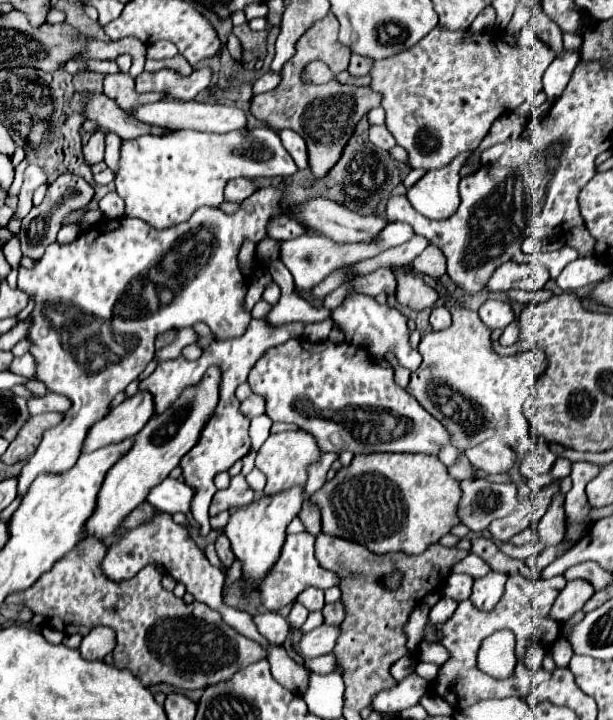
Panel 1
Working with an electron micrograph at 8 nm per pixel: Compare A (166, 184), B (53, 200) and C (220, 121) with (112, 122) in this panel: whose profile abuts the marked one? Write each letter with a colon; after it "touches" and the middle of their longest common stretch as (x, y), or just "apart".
A: touches (146, 134)
B: apart
C: touches (147, 123)

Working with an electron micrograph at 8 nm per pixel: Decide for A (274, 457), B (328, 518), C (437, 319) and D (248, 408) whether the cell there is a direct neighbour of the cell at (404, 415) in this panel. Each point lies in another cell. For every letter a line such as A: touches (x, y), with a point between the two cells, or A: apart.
A: touches (314, 437)
B: touches (396, 452)
C: apart
D: touches (263, 400)

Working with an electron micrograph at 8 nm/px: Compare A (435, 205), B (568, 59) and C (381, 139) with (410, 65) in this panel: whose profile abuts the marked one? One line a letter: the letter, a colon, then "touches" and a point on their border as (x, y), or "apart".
A: touches (450, 162)
B: touches (547, 67)
C: touches (390, 133)

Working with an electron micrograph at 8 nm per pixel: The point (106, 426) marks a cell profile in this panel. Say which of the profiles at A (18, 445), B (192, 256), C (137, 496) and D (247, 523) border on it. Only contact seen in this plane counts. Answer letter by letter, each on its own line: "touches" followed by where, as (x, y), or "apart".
A: apart
B: touches (88, 428)
C: touches (142, 428)
D: apart

